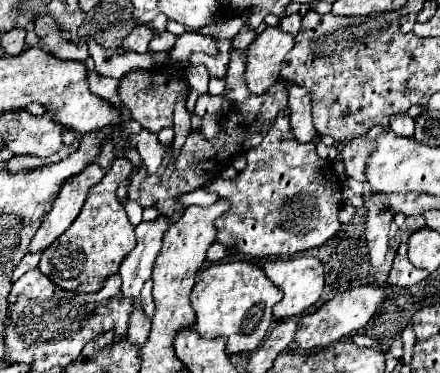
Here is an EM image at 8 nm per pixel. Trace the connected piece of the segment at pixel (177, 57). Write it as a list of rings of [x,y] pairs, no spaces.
[[[186,32],[186,34],[178,36],[178,40],[170,52],[170,60],[184,66],[192,52],[206,52],[210,56],[216,56],[218,54],[218,40],[214,36]]]

